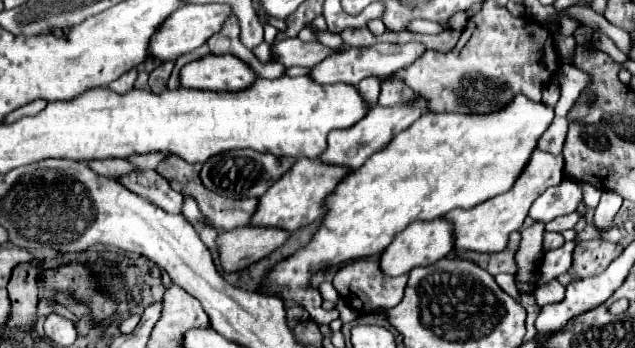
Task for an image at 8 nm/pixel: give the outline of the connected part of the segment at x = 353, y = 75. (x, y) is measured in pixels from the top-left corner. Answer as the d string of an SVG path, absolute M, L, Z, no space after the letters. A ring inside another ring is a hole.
M410 42L410 44L374 44L368 48L348 48L340 54L328 56L326 60L322 60L318 66L312 66L312 70L308 72L310 80L316 84L352 84L356 86L362 78L368 76L386 76L392 74L398 68L408 66L410 62L414 62L414 58L418 58L424 52L424 46L418 42Z

